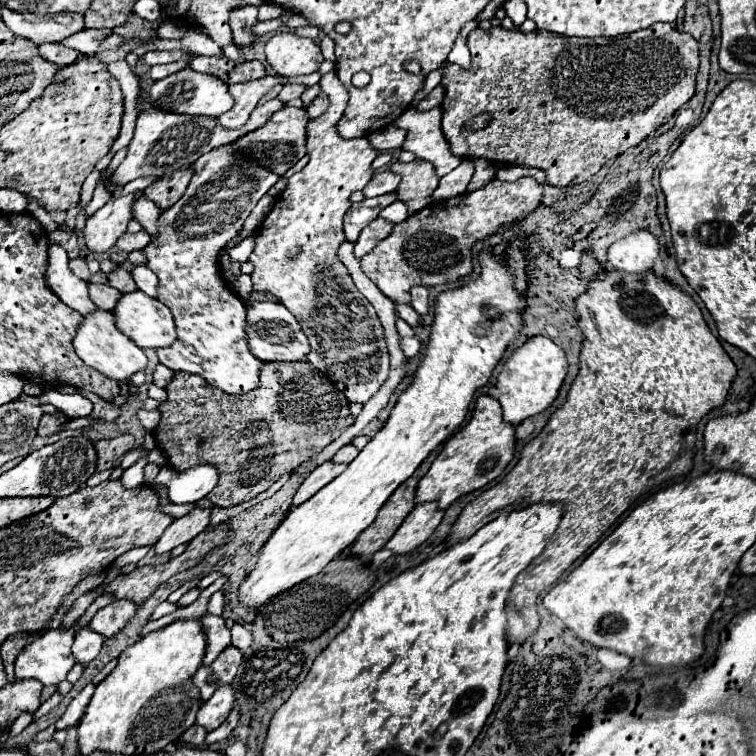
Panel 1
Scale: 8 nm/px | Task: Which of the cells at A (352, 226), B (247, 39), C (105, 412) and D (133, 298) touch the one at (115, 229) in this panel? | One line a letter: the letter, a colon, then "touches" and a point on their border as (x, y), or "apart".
A: apart
B: apart
C: apart
D: apart

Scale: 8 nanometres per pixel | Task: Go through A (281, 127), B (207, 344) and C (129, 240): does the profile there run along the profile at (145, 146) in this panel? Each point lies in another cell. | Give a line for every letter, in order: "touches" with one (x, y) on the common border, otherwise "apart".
A: touches (259, 126)
B: touches (208, 152)
C: apart

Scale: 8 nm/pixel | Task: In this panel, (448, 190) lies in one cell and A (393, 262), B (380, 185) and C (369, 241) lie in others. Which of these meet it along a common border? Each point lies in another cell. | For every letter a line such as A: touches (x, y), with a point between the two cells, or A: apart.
A: touches (450, 197)
B: apart
C: apart

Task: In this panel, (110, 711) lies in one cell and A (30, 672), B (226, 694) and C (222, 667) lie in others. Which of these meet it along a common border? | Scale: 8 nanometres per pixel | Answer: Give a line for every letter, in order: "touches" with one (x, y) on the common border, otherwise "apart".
A: apart
B: touches (196, 712)
C: touches (196, 685)

